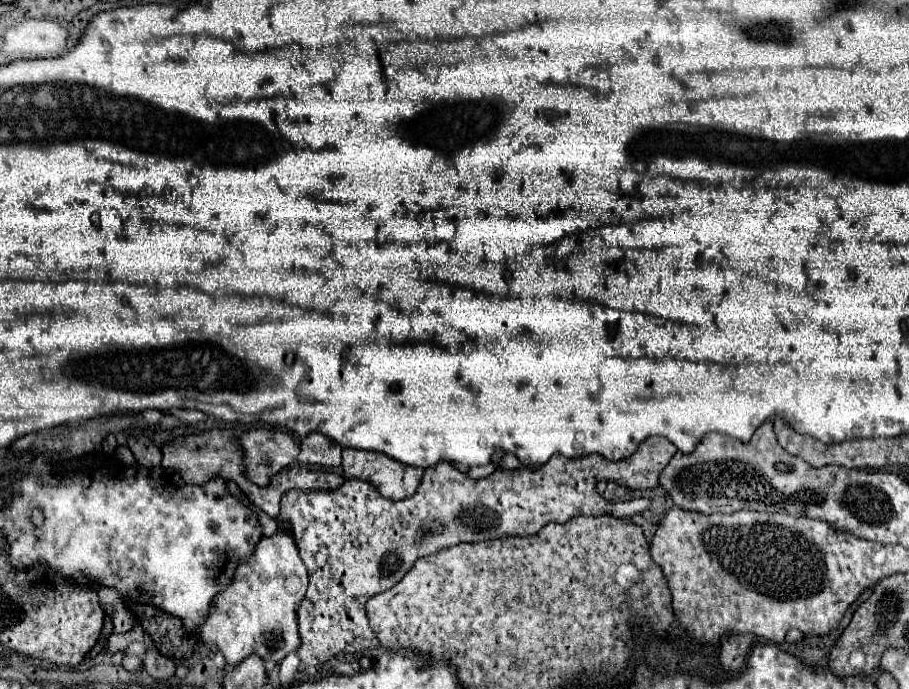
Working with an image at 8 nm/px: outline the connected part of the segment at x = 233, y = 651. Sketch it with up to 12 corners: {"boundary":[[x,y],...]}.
{"boundary":[[263,537],[199,631],[229,665],[301,643],[307,569],[293,537]]}

